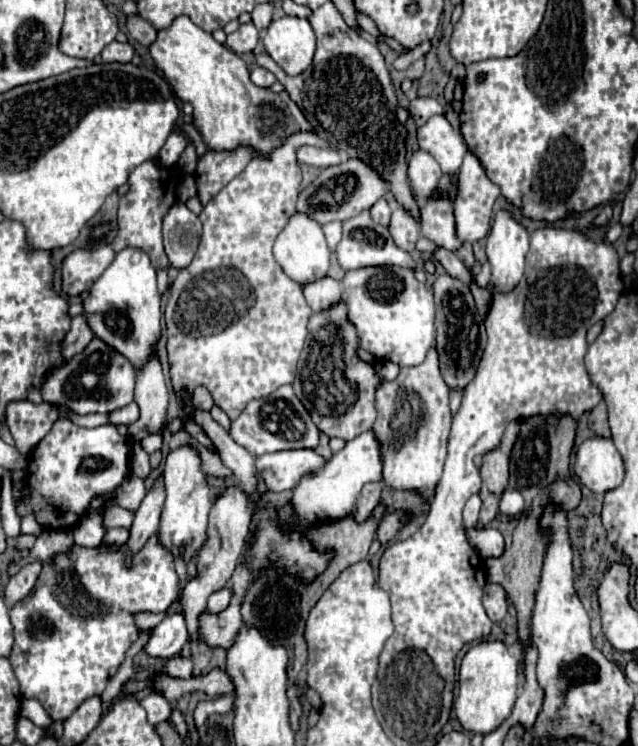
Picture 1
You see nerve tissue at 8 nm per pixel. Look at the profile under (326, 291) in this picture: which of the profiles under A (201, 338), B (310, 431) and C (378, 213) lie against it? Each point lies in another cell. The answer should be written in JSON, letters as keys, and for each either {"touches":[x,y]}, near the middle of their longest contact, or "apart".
{"A":{"touches":[305,299]},"B":"apart","C":"apart"}

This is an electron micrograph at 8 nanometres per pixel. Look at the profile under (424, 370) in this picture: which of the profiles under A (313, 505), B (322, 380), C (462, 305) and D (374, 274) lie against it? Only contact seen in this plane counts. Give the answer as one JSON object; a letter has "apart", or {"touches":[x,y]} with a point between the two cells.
{"A":{"touches":[380,446]},"B":{"touches":[375,403]},"C":{"touches":[440,368]},"D":{"touches":[423,361]}}

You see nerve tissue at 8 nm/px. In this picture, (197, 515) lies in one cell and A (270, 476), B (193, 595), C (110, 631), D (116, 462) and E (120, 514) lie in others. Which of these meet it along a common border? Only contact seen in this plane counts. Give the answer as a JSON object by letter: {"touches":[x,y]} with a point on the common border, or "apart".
{"A":"apart","B":{"touches":[207,527]},"C":{"touches":[164,544]},"D":"apart","E":"apart"}

